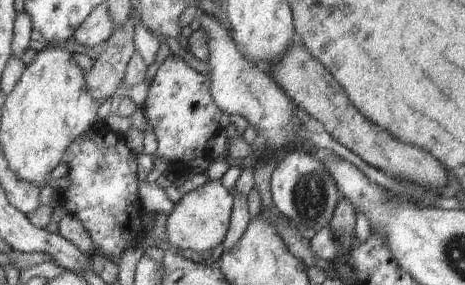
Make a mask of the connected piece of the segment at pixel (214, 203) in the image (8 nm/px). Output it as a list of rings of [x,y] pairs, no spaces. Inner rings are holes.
[[[206,181],[206,184],[199,186],[185,194],[171,210],[166,220],[166,240],[172,242],[176,249],[194,250],[197,253],[211,251],[225,239],[234,197],[226,189],[221,181]]]

